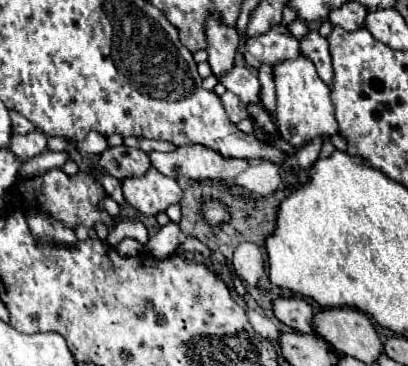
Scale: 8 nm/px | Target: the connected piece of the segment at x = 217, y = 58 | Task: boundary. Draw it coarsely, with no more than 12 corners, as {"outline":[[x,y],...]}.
{"outline":[[206,20],[208,64],[216,78],[234,68],[238,32]]}

